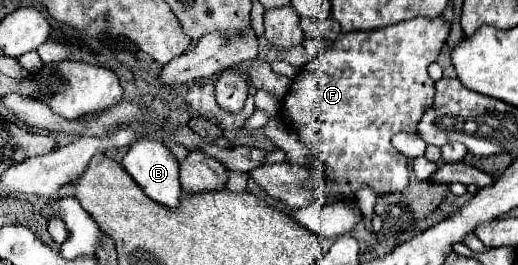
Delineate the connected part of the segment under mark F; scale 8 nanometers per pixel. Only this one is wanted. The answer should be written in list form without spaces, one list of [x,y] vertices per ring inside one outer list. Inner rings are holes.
[[[413,18],[381,30],[339,34],[331,46],[301,68],[283,104],[287,122],[315,158],[311,180],[317,186],[329,182],[339,196],[353,200],[355,190],[361,186],[371,186],[377,194],[391,194],[409,184],[411,170],[407,168],[407,158],[391,146],[391,136],[397,132],[415,132],[413,126],[421,120],[425,108],[431,106],[435,92],[427,66],[435,62],[449,30],[451,26],[443,18]]]

